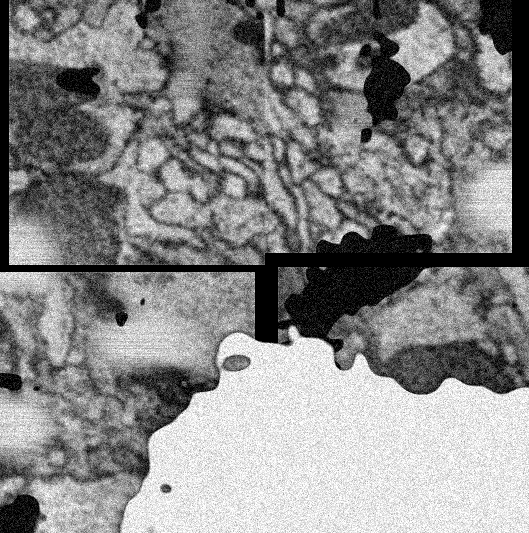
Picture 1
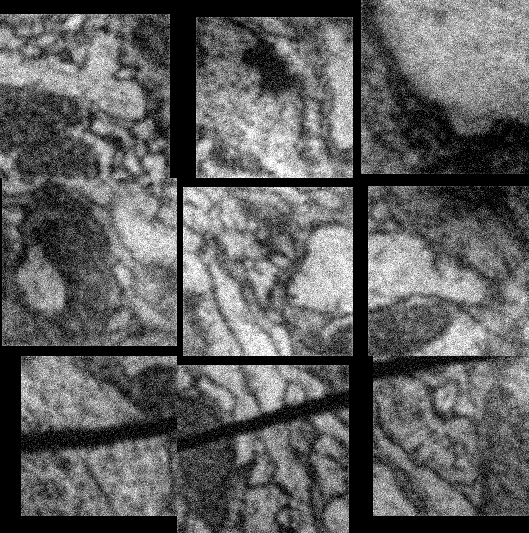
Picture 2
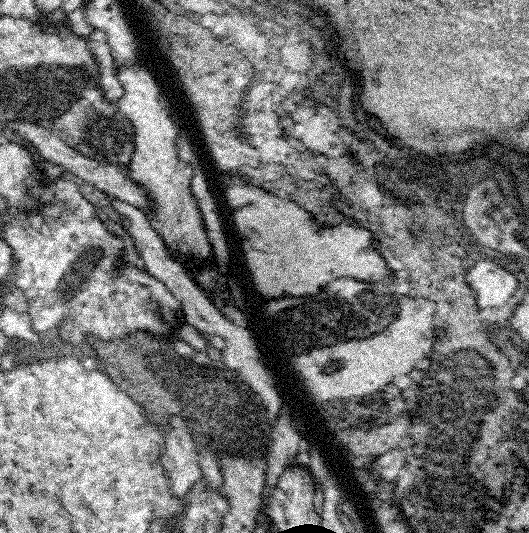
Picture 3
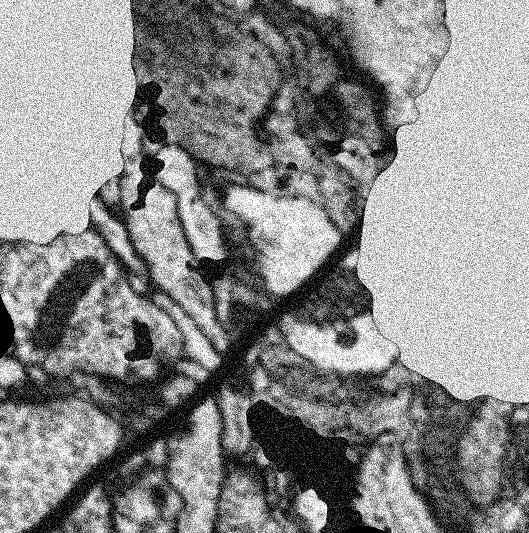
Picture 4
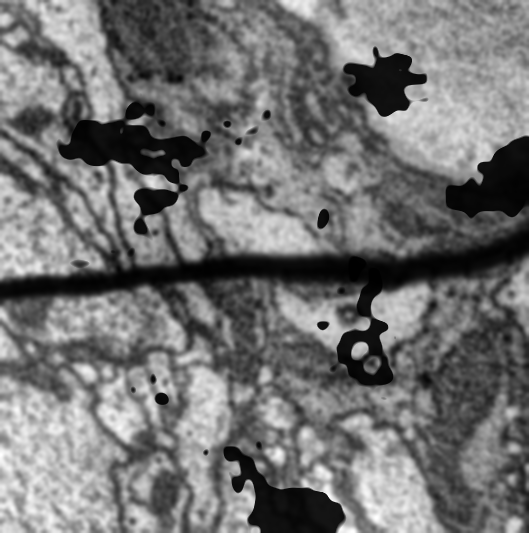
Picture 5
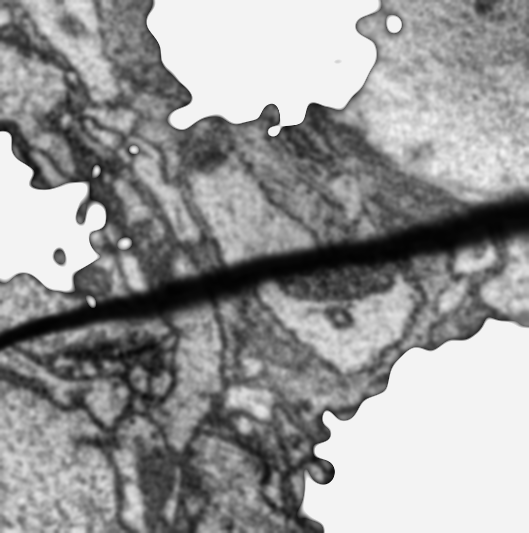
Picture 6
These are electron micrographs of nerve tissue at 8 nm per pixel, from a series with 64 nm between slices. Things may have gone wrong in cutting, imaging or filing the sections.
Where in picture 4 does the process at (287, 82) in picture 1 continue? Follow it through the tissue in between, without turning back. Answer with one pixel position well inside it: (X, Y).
(260, 380)

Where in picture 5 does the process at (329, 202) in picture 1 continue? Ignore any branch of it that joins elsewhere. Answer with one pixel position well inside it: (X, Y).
(310, 446)

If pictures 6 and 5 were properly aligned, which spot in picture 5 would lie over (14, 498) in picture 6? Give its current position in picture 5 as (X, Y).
(16, 500)

